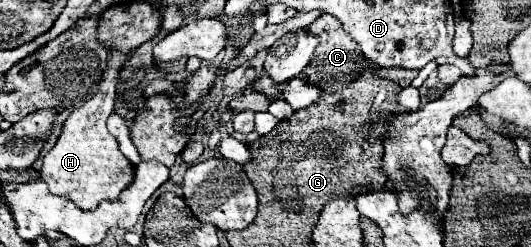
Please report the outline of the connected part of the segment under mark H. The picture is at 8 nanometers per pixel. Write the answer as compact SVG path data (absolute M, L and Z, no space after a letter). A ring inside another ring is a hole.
M113 51L109 65L103 73L103 83L99 91L77 111L69 115L63 125L63 131L55 143L55 147L45 155L41 179L47 183L49 191L55 195L69 197L81 209L97 209L99 201L103 199L117 199L119 193L133 181L133 165L121 155L117 141L107 131L107 117L113 113L115 105L115 87L119 81L121 67L129 53Z

